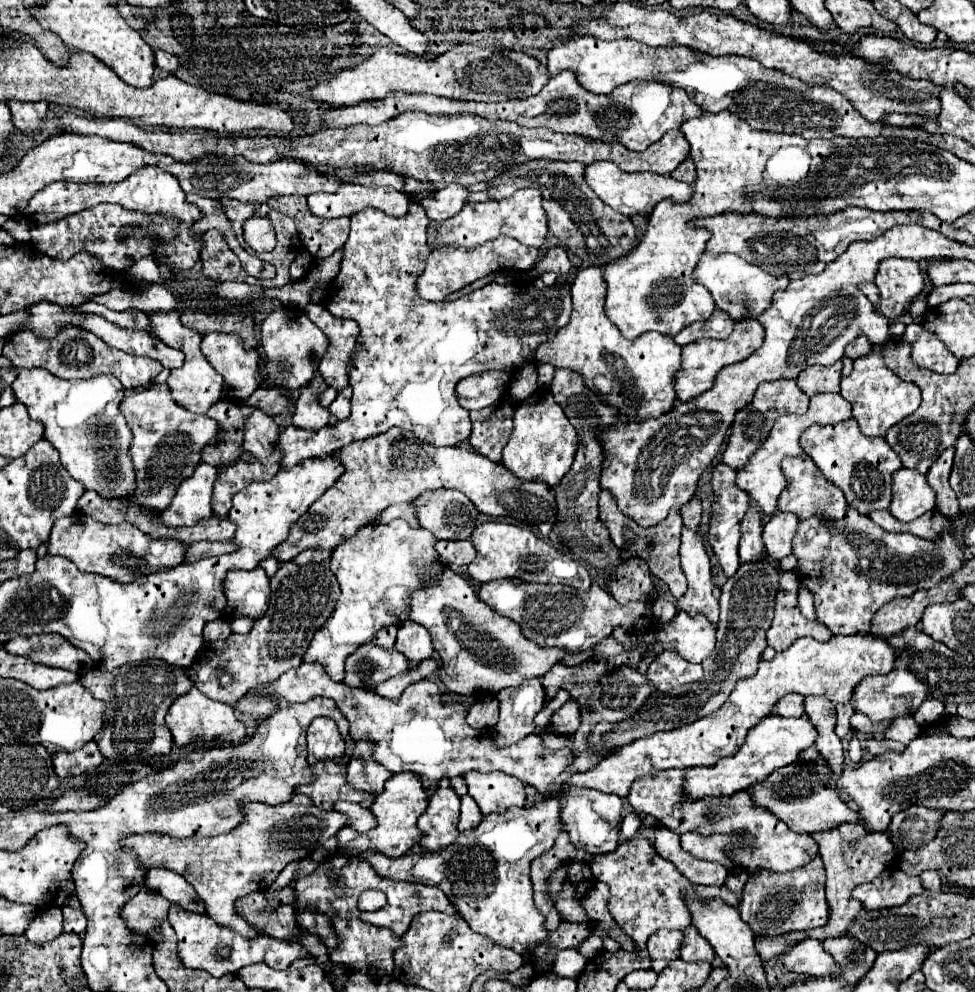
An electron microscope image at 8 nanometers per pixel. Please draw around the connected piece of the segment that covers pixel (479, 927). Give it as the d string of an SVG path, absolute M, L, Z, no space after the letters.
M552 796L536 802L532 808L524 806L510 808L504 814L490 814L478 828L460 832L458 840L440 852L406 854L400 858L388 858L378 852L366 852L350 858L334 854L330 858L330 868L338 872L338 868L342 868L342 864L350 864L350 860L366 860L382 878L442 886L474 932L492 938L504 948L524 954L526 950L534 950L548 936L544 916L532 900L530 864L534 858L550 850L562 832L560 808L562 804L558 804L558 796Z

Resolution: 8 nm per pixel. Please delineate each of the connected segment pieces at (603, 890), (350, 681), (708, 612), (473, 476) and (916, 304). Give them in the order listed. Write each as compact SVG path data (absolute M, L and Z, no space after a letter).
M596 882L594 888L590 892L586 892L586 896L582 898L582 908L586 910L586 914L588 914L588 918L592 922L600 922L602 924L606 934L612 940L616 940L622 950L636 952L636 944L632 940L628 940L626 934L620 932L620 928L616 926L616 922L610 916L610 912L608 912L608 896L610 896L608 886L604 882Z
M376 644L360 646L346 660L346 678L344 684L366 688L380 684L392 676L398 676L408 670L408 660L396 648L378 648Z
M682 528L682 570L688 578L688 592L678 600L680 610L690 616L706 616L712 624L718 624L718 598L714 596L710 558L704 546L704 536L688 528Z
M390 428L386 434L378 434L360 442L352 442L350 446L342 448L336 452L346 468L346 472L340 476L340 480L328 488L310 508L306 514L302 514L294 526L290 528L288 538L278 544L278 548L270 554L280 562L290 562L294 560L300 552L308 550L308 548L320 548L320 550L332 550L336 548L340 542L348 540L350 536L354 536L362 526L370 524L374 520L376 514L380 514L384 508L388 508L390 504L396 502L410 502L414 500L418 494L426 492L426 490L438 490L438 488L454 488L464 492L476 506L478 512L488 514L488 516L510 516L514 520L520 522L532 522L540 534L548 536L548 532L552 530L554 522L556 522L556 500L554 500L554 492L552 488L548 488L544 484L544 480L520 480L514 474L510 474L502 464L492 464L490 460L486 460L482 454L466 450L462 446L432 446L426 444L422 440L418 440L412 432L402 430L402 428Z
M916 298L916 300L908 306L908 312L910 312L910 316L912 316L916 322L922 322L922 314L926 312L926 308L928 308L928 304L926 304L922 298Z

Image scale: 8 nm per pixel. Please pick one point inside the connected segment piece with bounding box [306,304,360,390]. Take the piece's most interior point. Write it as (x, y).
(342, 334)

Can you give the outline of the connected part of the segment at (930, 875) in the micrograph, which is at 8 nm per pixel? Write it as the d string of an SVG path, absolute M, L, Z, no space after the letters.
M926 870L921 873L920 878L924 888L932 891L942 892L942 882L937 871Z

